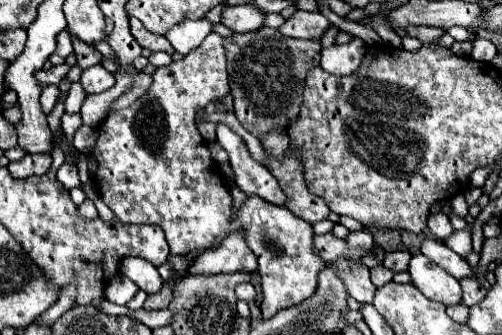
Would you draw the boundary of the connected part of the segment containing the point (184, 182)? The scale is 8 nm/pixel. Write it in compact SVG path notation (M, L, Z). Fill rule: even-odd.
M209 33L209 37L205 37L205 41L193 49L189 55L185 55L181 61L173 61L171 65L167 67L159 67L155 73L153 73L153 85L151 89L139 97L139 101L131 103L129 107L125 109L119 109L115 113L111 113L97 129L97 143L95 143L95 149L93 149L93 159L97 161L97 173L95 173L95 185L99 189L99 195L103 199L103 203L119 217L121 223L149 223L149 225L159 225L167 237L167 243L171 247L171 255L187 255L189 251L199 251L199 249L209 249L213 247L213 243L217 241L217 237L221 233L229 235L229 233L235 233L235 231L241 231L245 235L245 241L249 245L249 249L255 253L257 261L259 261L259 275L261 275L261 289L263 289L263 301L261 301L261 311L263 311L263 317L265 319L271 319L279 309L287 309L291 305L299 305L299 301L305 301L307 297L311 297L311 293L315 293L317 289L317 279L319 279L319 273L323 271L323 267L327 267L327 263L323 263L319 259L319 255L313 251L313 229L307 221L295 217L291 211L287 211L285 207L279 207L279 205L271 205L267 201L263 201L261 197L247 197L239 209L233 207L233 197L229 195L229 189L221 177L221 171L219 171L219 165L211 159L211 153L203 141L203 137L199 135L197 127L195 127L195 111L197 107L205 107L209 101L213 99L219 99L223 95L227 95L227 57L225 57L225 45L223 45L223 37L219 33Z

